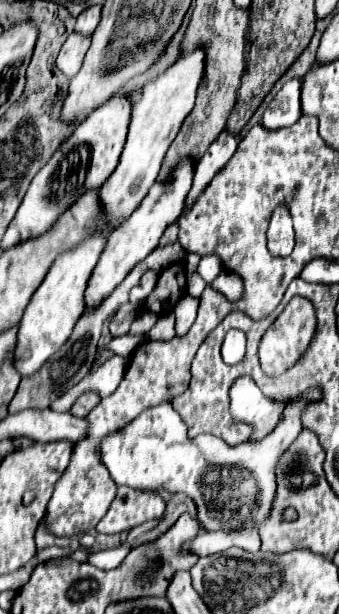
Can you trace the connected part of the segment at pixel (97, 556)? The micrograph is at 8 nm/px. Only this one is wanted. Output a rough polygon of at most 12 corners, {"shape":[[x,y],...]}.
{"shape":[[160,520],[136,526],[122,546],[110,550],[92,550],[88,564],[110,570],[116,568],[128,550],[136,546],[138,536]]}

